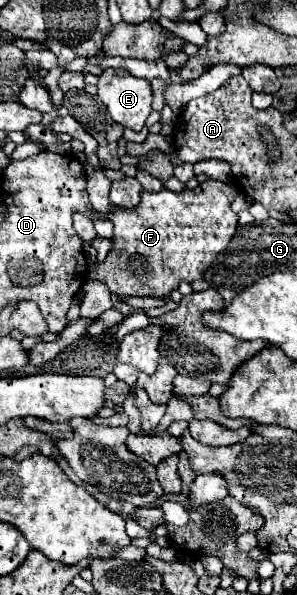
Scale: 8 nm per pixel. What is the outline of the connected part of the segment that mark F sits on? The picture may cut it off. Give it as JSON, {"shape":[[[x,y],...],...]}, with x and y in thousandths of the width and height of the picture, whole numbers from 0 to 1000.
{"shape":[[[343,286],[296,289],[296,326],[316,353],[364,363],[384,376],[384,417],[343,444],[323,444],[303,467],[350,474],[397,497],[525,497],[545,501],[599,484],[606,474],[673,471],[707,440],[781,403],[801,363],[774,343],[801,329],[795,316],[741,303],[687,303],[653,319],[613,323],[478,323],[458,350],[370,350],[374,304]]]}

